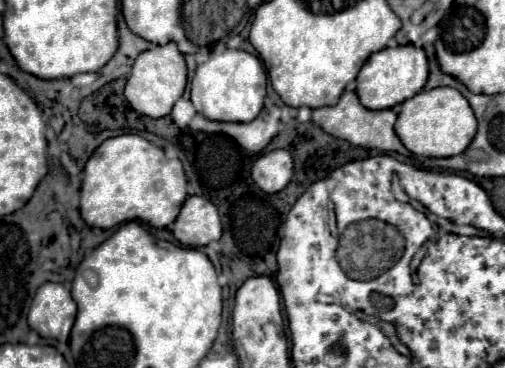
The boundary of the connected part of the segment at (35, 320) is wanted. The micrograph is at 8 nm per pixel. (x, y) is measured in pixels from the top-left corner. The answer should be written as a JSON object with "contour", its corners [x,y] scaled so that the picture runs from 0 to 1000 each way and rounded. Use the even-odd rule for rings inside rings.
{"contour":[[[91,766],[75,783],[55,848],[55,886],[83,918],[111,918],[119,929],[135,924],[150,864],[150,826],[135,791],[141,791],[135,766]]]}

